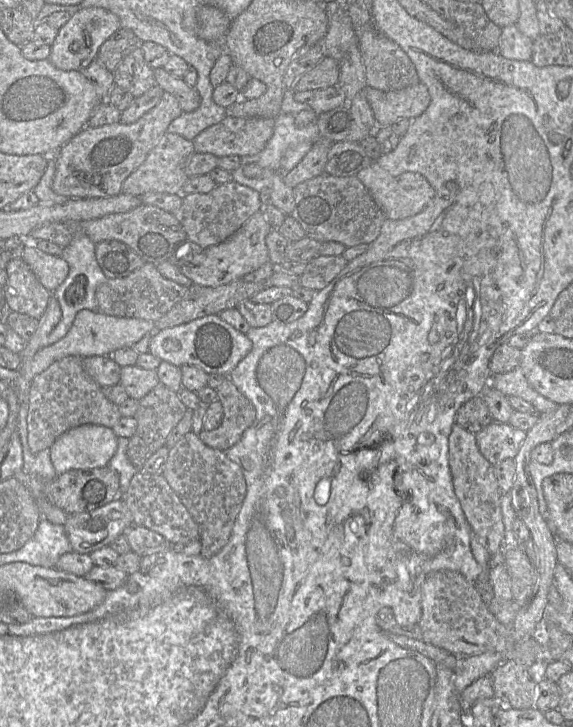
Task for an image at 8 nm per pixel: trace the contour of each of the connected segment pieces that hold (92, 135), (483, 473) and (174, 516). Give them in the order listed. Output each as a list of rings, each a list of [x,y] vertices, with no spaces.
[[[164,92],[158,104],[132,124],[119,121],[95,128],[86,125],[57,151],[52,190],[68,199],[104,198],[121,193],[125,179],[145,161],[170,123],[182,113],[178,100]]]
[[[454,424],[448,439],[448,459],[453,489],[473,534],[487,550],[490,558],[500,553],[505,527],[501,510],[501,489],[495,468],[480,452],[475,434]]]
[[[138,471],[122,497],[134,524],[161,534],[171,544],[200,538],[197,523],[162,474]]]

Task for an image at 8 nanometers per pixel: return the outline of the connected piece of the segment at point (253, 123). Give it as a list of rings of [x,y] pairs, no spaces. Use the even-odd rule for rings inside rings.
[[[226,117],[192,140],[195,152],[210,153],[219,158],[256,155],[272,137],[275,119]]]

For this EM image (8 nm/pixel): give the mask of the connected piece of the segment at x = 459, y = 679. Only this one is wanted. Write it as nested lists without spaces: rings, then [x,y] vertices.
[[[495,652],[458,658],[457,667],[453,674],[453,683],[457,693],[460,694],[476,679],[489,675],[501,662],[503,662],[503,657]]]

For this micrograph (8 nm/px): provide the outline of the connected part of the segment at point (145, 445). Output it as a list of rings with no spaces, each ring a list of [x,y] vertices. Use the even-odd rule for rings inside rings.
[[[162,384],[156,386],[139,400],[137,412],[133,416],[137,420],[137,429],[129,439],[127,448],[128,459],[136,469],[141,470],[147,459],[165,446],[170,432],[183,418],[187,410],[187,407],[180,400],[179,393]]]

